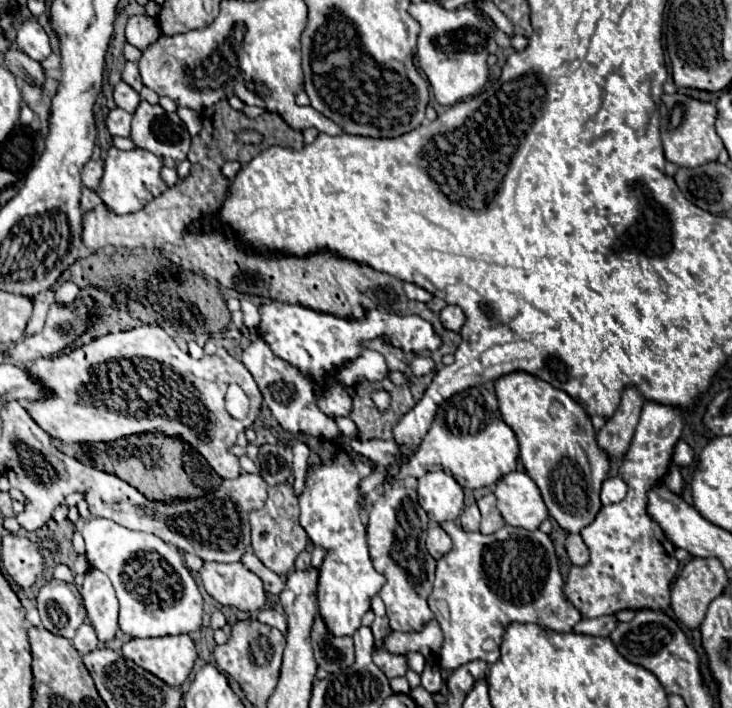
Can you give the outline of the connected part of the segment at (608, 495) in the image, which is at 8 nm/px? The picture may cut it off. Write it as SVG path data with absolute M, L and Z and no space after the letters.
M609 477L603 483L603 489L601 489L601 501L603 501L603 505L619 503L625 495L627 495L627 483L621 477Z

